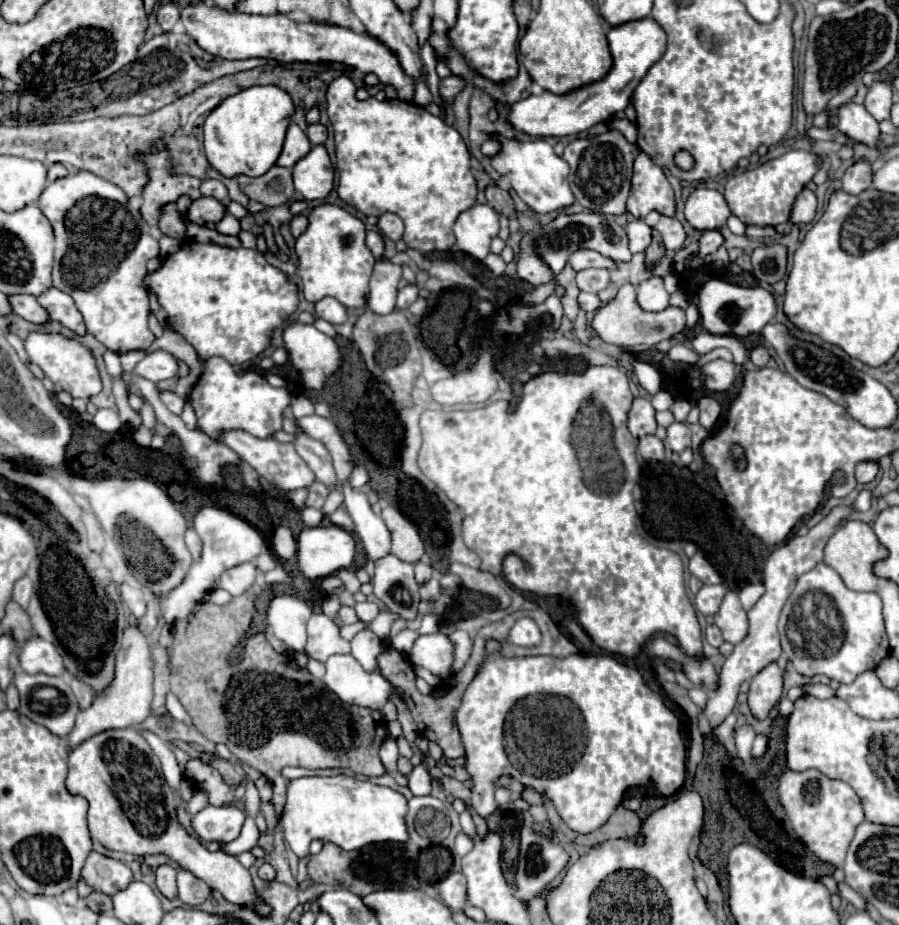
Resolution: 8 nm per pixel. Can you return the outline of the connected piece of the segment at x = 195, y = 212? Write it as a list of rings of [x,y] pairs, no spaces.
[[[198,198],[190,204],[190,208],[184,214],[188,218],[188,222],[194,224],[210,224],[210,222],[218,222],[224,216],[224,204],[214,200],[214,198]]]

